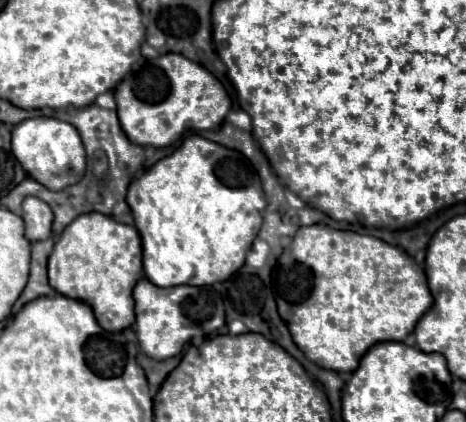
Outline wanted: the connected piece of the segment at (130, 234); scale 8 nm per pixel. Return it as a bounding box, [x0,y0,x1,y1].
[49,212,141,332]

